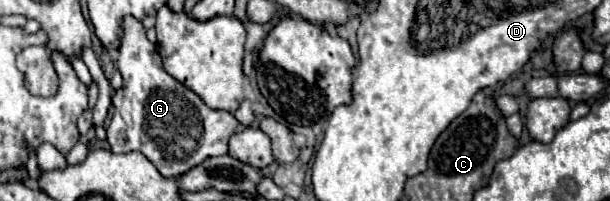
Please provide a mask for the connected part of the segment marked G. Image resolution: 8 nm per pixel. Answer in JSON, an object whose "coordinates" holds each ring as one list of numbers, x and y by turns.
{"coordinates":[[125,18,125,34,119,46,117,68,123,76,123,88,115,92,113,118,107,126,107,142,111,142,113,154,141,152,165,178,179,178,187,170,199,166,211,156,227,154,227,140,231,134,241,132,241,126,233,114,225,110,211,110,205,102,173,76,163,70,163,60,157,54,155,44,145,38,141,22]]}

